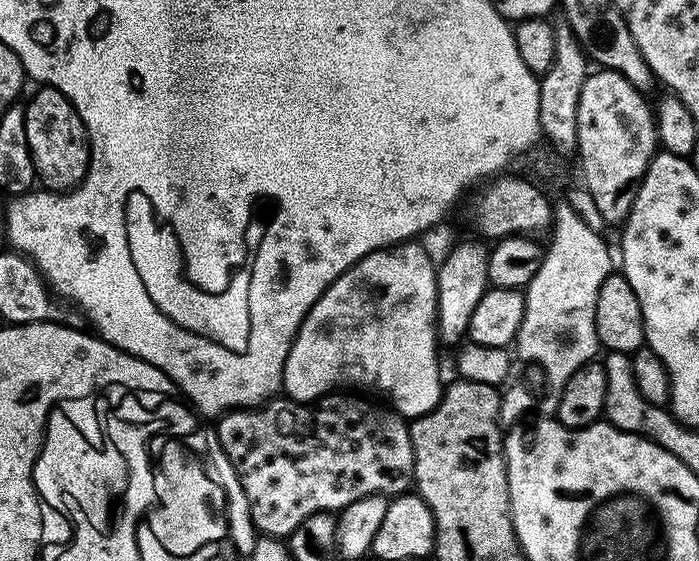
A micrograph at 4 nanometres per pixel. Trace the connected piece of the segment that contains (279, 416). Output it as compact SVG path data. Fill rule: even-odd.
M344 394L322 396L310 404L273 398L255 408L231 409L215 421L216 437L234 466L246 494L252 526L261 537L288 538L311 515L339 513L350 502L358 502L358 498L377 494L392 498L409 491L414 480L409 421L383 403L371 404L356 396L340 395Z

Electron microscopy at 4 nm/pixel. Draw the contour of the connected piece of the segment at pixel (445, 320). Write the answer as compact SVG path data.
M466 240L462 244L454 245L449 250L448 257L442 262L439 261L436 269L436 335L441 345L456 344L467 337L470 318L474 318L474 309L478 302L482 302L482 294L489 290L487 264L490 248L488 244L479 244L484 242L476 240Z

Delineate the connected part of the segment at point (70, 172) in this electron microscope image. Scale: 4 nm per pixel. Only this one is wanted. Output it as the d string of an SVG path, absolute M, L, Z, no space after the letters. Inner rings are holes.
M47 86L37 87L37 92L29 98L28 104L23 105L24 117L26 118L26 142L30 146L30 154L34 162L37 181L45 184L47 191L52 194L69 191L84 181L88 172L88 132L80 115L74 110L72 103L56 88Z

